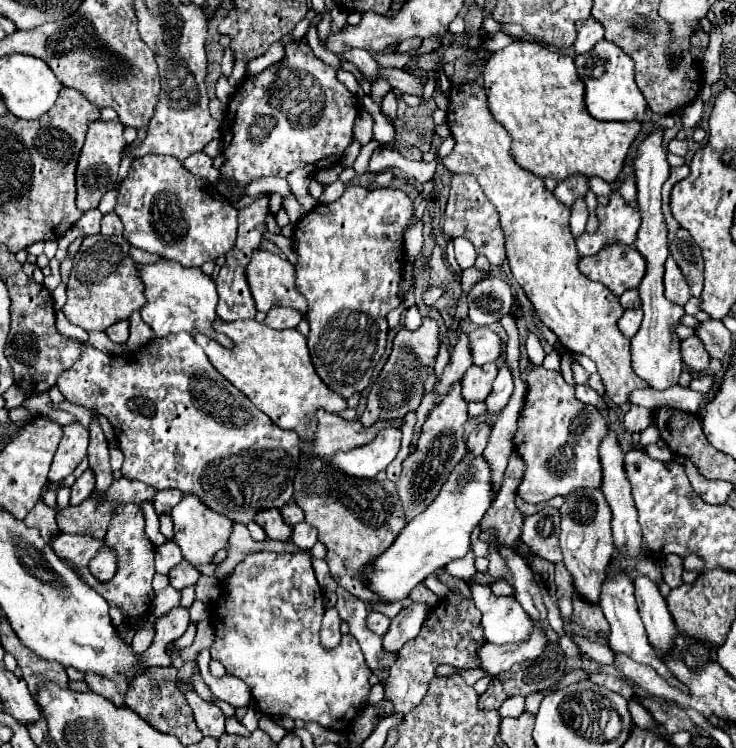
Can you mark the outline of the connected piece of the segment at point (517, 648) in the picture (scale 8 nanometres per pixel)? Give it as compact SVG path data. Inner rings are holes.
M534 622L534 632L532 638L524 644L508 644L508 646L492 646L492 644L484 644L478 650L478 662L480 668L488 674L488 676L496 676L504 670L510 670L510 666L524 662L524 660L532 660L538 658L542 654L546 646L546 638L542 634L542 628Z

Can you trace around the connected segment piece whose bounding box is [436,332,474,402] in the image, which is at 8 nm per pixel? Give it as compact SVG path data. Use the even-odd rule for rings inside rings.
M460 334L458 336L458 342L456 346L452 348L452 354L450 354L450 362L448 366L444 368L444 376L440 380L440 384L436 386L436 392L438 392L438 402L444 398L444 394L448 392L450 384L454 384L456 380L460 380L464 376L464 372L474 364L472 362L472 352L470 352L470 336L468 334Z

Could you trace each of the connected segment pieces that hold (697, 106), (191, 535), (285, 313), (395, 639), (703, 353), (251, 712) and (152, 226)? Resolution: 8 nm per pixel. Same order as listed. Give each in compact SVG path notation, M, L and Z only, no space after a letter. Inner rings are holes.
M694 100L690 106L684 108L680 120L682 120L682 128L696 128L698 122L702 118L702 100Z
M186 494L184 500L172 508L172 520L174 520L174 542L180 546L184 558L194 566L212 564L216 552L228 546L228 538L232 534L232 522L222 514L208 510L208 506L204 506L200 498L196 498L194 494Z
M272 308L268 314L266 314L266 324L270 328L276 328L276 330L284 330L284 328L296 328L298 322L302 320L302 314L294 308Z
M412 602L410 606L402 608L394 618L392 624L388 628L388 634L384 634L384 648L390 652L398 652L408 640L416 638L416 634L420 634L424 618L428 618L428 614L432 612L430 604L422 604L422 602Z
M690 336L682 340L680 350L682 350L682 360L686 366L690 366L690 370L704 372L710 366L710 354L698 336Z
M250 704L246 716L242 718L242 726L248 728L250 732L254 732L254 730L258 728L258 718L260 718L260 710L258 710L258 706L256 706L256 704Z
M142 156L136 158L128 176L122 180L118 190L118 202L114 212L122 218L124 224L124 238L146 252L154 252L162 258L176 260L182 266L202 266L208 260L224 256L232 250L232 242L236 242L236 216L238 210L224 198L214 184L194 176L182 160L178 158L156 158L156 156Z

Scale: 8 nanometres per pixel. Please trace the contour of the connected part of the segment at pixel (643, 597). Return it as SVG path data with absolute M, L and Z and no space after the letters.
M646 576L636 578L634 586L636 586L638 610L646 626L650 644L658 650L670 650L674 646L674 638L678 636L678 630L666 608L664 596L660 594L658 586L650 582Z

